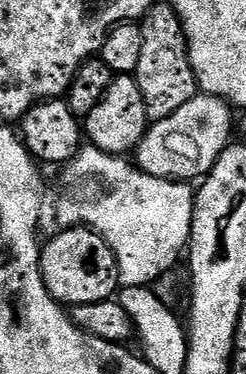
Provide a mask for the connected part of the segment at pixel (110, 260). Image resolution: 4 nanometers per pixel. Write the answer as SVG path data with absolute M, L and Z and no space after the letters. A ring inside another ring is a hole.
M63 227L41 245L40 270L48 294L63 306L109 300L119 291L117 260L108 242L91 228Z

